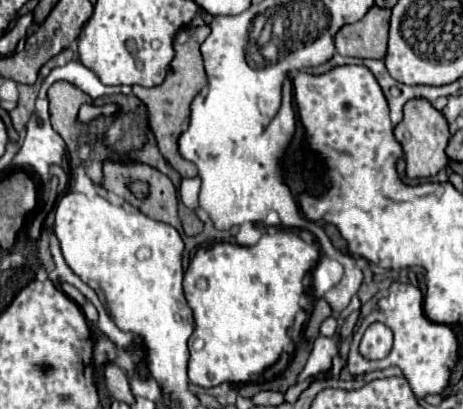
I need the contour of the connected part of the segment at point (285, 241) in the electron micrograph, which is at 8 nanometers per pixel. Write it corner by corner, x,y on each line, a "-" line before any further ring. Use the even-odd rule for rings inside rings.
268,227
266,228
266,232
262,235
261,240
255,244
255,246
237,246
237,244
227,244
227,242
217,242
217,244
211,244
211,246
203,246
203,248
199,248
197,250
197,254
195,254
195,258
191,260
191,264
189,264
189,268
187,268
187,272
185,272
185,280
183,280
183,288
185,288
185,296
187,296
187,302
189,302
189,306
191,306
191,310
193,310
193,316
195,316
195,330
193,330
193,334
191,334
191,338
189,338
189,352
191,352
191,358
189,358
189,380
191,380
191,384
197,384
197,386
201,386
201,388
213,388
213,386
219,386
219,384
223,384
223,382
229,382
229,384
249,384
249,382
257,382
257,380
261,380
260,376
267,370
267,368
271,368
271,366
275,365
278,363
280,357
284,354
291,354
295,348
289,348
293,347
292,346
292,340
301,337
305,323
308,321
309,316
296,316
297,314
301,314
303,311
300,306
300,298
305,294
305,289
303,285
303,278
305,278
305,274
313,268
313,264
317,264
317,260
321,258
321,252
319,251
319,247
316,244
316,240
314,240
313,243
307,243
304,241
300,235
299,232
300,230
304,229
299,229
299,228
276,228
276,227
-
199,280
205,280
207,282
207,286
205,288
199,288
197,284
199,284

